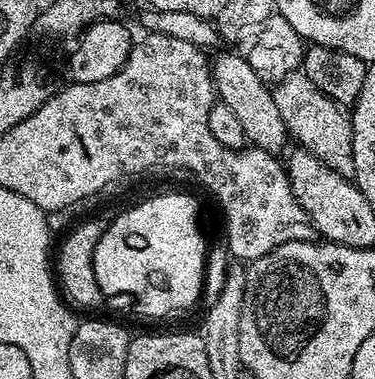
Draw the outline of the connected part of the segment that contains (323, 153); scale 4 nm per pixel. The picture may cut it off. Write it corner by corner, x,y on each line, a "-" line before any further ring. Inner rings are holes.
303,73
287,76
286,79
272,88
275,105
279,114
283,116
283,125
288,131
290,140
300,150
311,153
327,169
346,177
353,174
353,120
350,112
342,104
331,101
321,89
316,88
311,82
311,77

